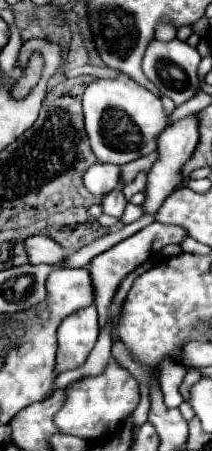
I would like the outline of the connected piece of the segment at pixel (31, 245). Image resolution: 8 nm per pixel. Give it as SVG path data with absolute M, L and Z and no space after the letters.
M36 235L26 239L26 251L28 251L30 263L34 265L36 263L60 265L66 259L66 249L46 235Z

